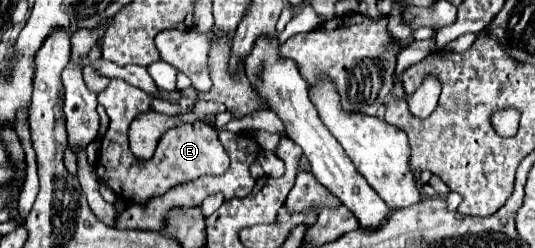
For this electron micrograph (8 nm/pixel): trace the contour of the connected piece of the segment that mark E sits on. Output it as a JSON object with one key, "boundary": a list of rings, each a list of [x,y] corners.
{"boundary":[[[110,80],[108,88],[98,94],[98,102],[106,108],[106,114],[110,116],[110,128],[102,138],[100,158],[96,164],[96,172],[100,180],[110,186],[118,198],[122,198],[128,204],[140,204],[146,206],[152,198],[166,194],[170,188],[196,180],[204,174],[222,174],[228,170],[228,154],[224,152],[218,134],[212,126],[196,120],[182,126],[176,126],[168,130],[156,148],[156,154],[150,160],[136,158],[128,148],[128,126],[130,122],[144,110],[150,110],[152,96],[142,92],[140,88],[130,86],[124,80]]]}

